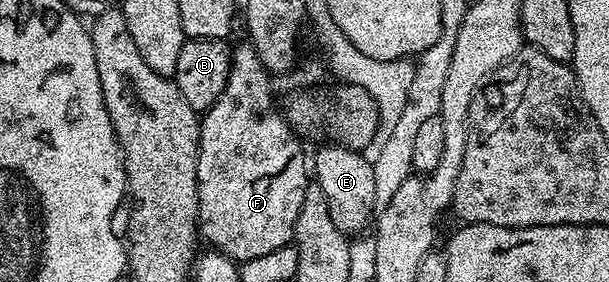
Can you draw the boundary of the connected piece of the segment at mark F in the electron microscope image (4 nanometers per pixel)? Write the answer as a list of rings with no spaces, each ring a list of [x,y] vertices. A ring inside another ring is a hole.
[[[243,42],[233,48],[233,65],[229,68],[229,77],[227,86],[223,94],[211,105],[208,112],[200,117],[201,137],[197,147],[197,193],[199,194],[199,206],[197,207],[197,218],[199,221],[199,232],[202,237],[210,240],[212,247],[228,256],[234,262],[250,260],[251,258],[260,258],[262,254],[271,254],[271,250],[279,250],[283,245],[290,243],[294,239],[293,231],[299,218],[299,206],[303,206],[303,194],[307,177],[305,177],[305,168],[307,172],[307,160],[305,164],[305,152],[302,141],[296,132],[289,127],[289,123],[281,114],[278,101],[273,100],[273,88],[269,85],[271,74],[265,69],[263,62],[257,57],[257,51],[249,42]]]

